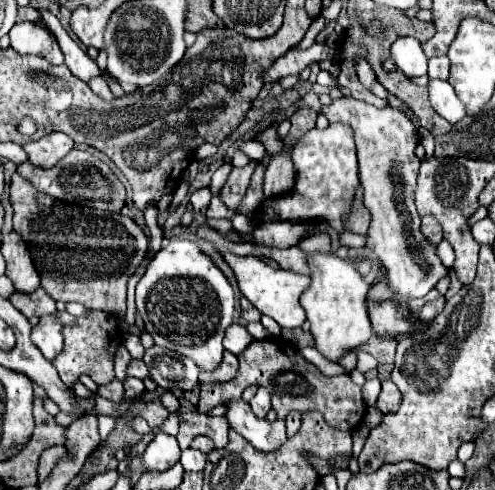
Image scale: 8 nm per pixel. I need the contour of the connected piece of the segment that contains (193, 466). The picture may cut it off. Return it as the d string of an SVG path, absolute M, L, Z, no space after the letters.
M185 449L183 455L181 455L181 465L185 471L203 471L203 465L205 465L207 457L205 453L201 451L195 451L195 449Z

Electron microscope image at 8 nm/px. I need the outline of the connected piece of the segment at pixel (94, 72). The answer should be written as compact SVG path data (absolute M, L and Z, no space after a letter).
M39 9L39 15L43 19L43 23L49 27L49 31L55 35L55 39L61 45L61 51L65 55L65 65L71 69L71 73L79 79L83 79L85 83L91 77L97 77L101 71L97 67L97 63L67 35L67 31L61 27L59 19L55 19L53 13L47 13L47 9Z

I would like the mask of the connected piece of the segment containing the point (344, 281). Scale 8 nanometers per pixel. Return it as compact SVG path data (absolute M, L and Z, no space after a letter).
M311 253L309 265L311 265L311 287L307 289L307 293L303 293L301 307L305 309L307 321L311 323L315 349L331 363L339 363L345 353L357 349L373 335L365 307L365 295L371 285L365 283L363 275L355 269L355 263L343 261L335 255Z

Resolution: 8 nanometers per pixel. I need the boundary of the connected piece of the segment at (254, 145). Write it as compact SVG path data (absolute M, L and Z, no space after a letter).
M243 141L239 149L241 149L251 161L255 161L255 163L261 163L261 161L265 159L265 155L267 155L265 147L261 147L259 141Z

